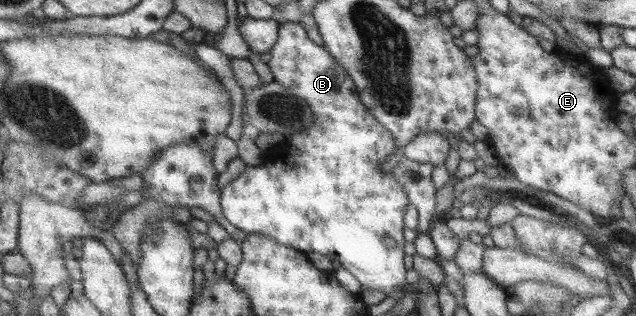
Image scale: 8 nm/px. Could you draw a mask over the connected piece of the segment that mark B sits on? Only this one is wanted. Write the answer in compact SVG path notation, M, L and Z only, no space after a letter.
M301 23L279 25L277 39L269 53L270 59L265 63L272 73L272 79L289 94L304 101L314 118L301 132L284 136L285 141L280 145L284 156L278 174L274 174L273 169L270 169L270 176L266 172L254 176L244 172L246 182L236 182L234 178L223 186L219 203L224 218L246 234L270 236L278 244L305 254L318 252L330 260L336 260L358 280L361 290L378 290L386 296L395 295L406 283L402 260L405 242L403 216L409 200L396 179L379 167L382 160L384 162L395 153L395 138L362 104L350 75L323 46L308 39Z

